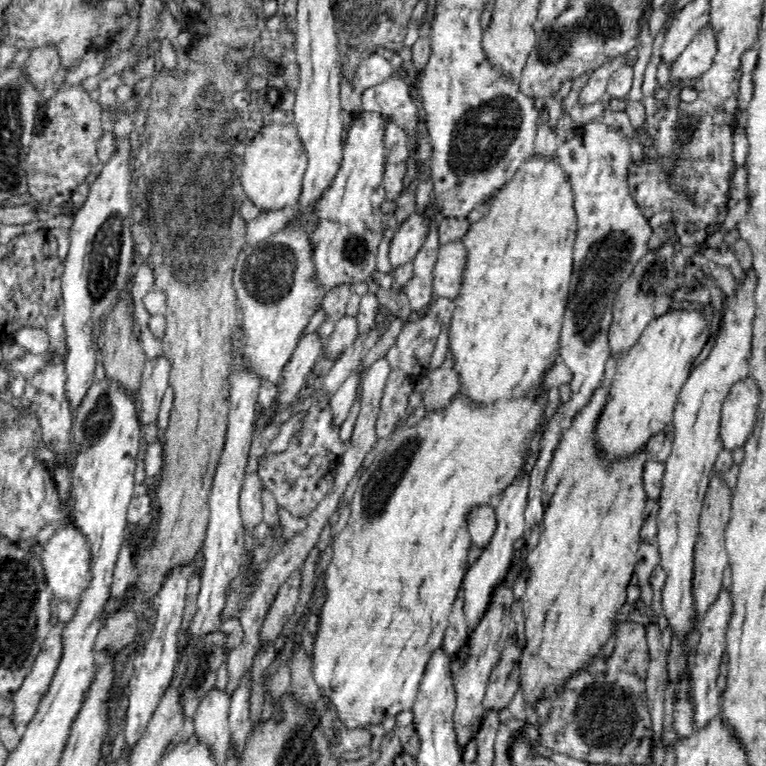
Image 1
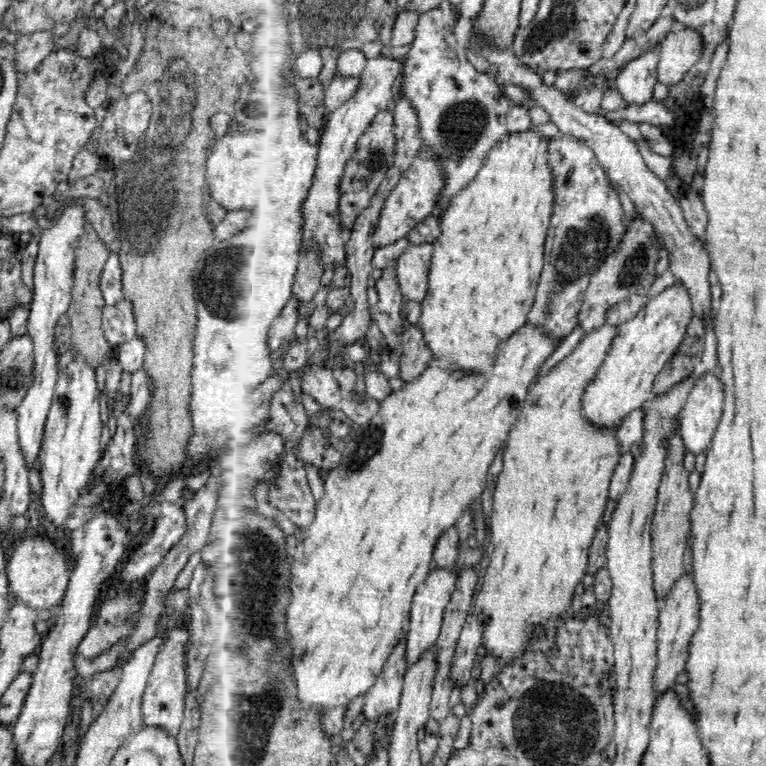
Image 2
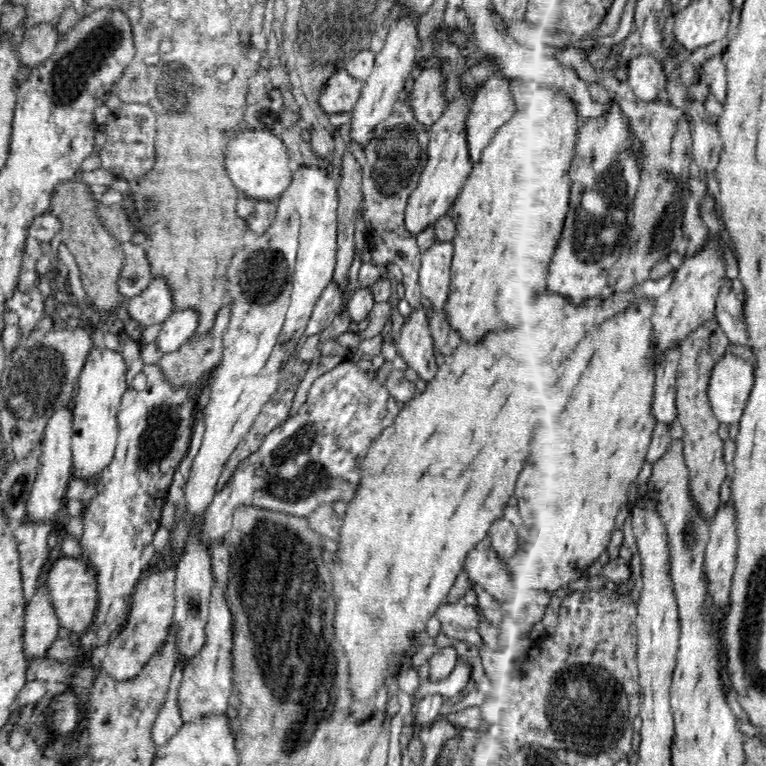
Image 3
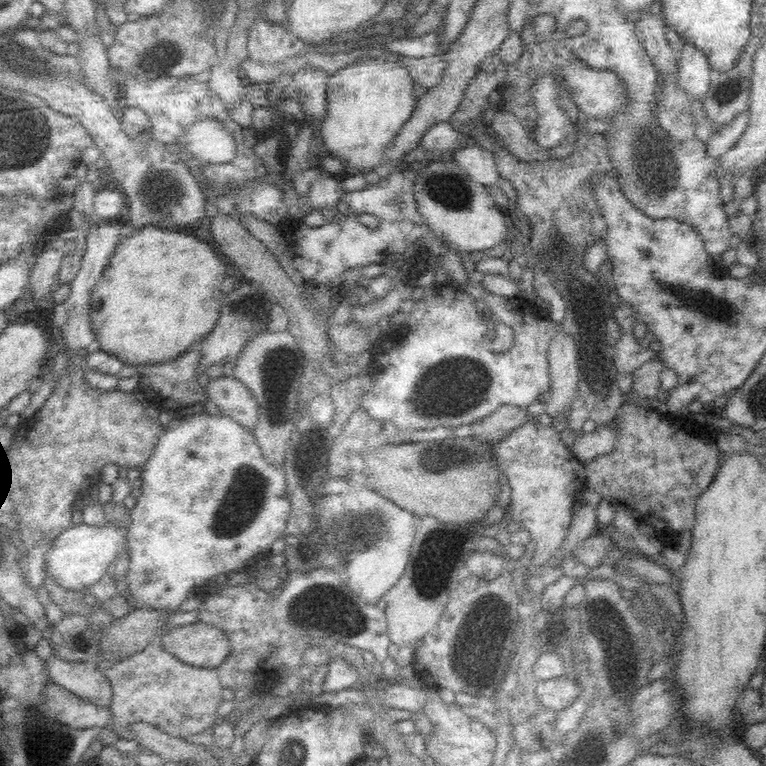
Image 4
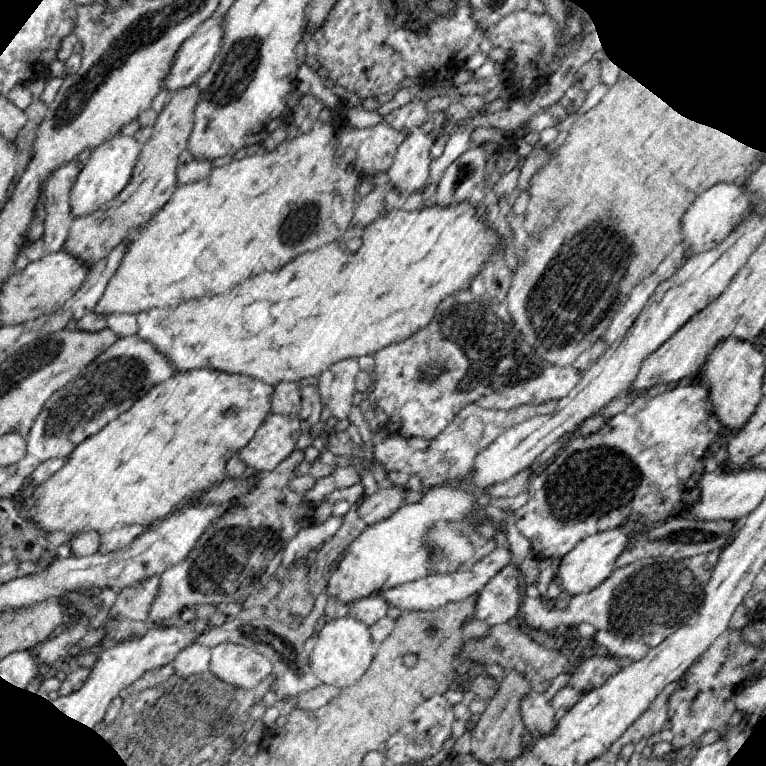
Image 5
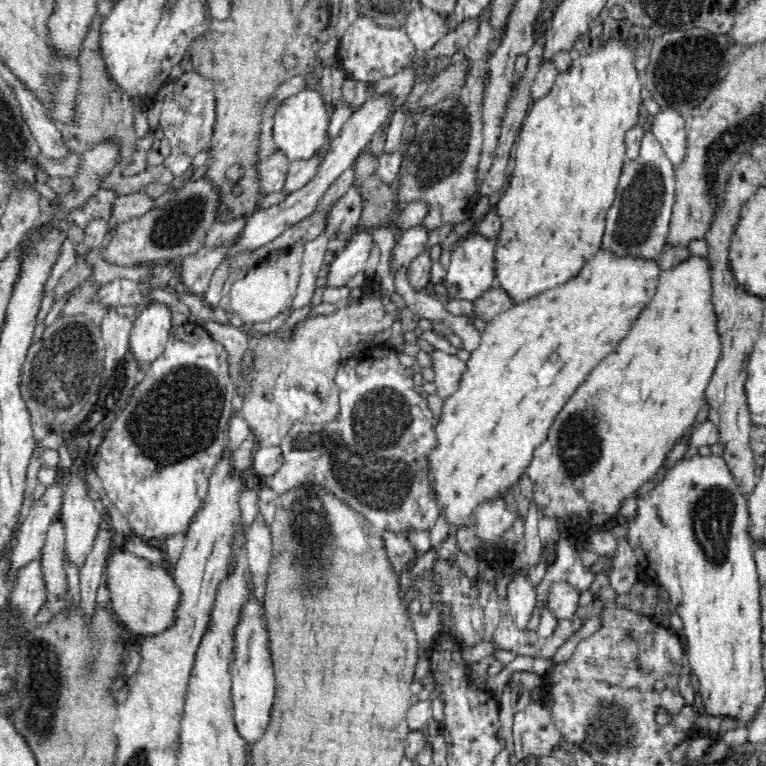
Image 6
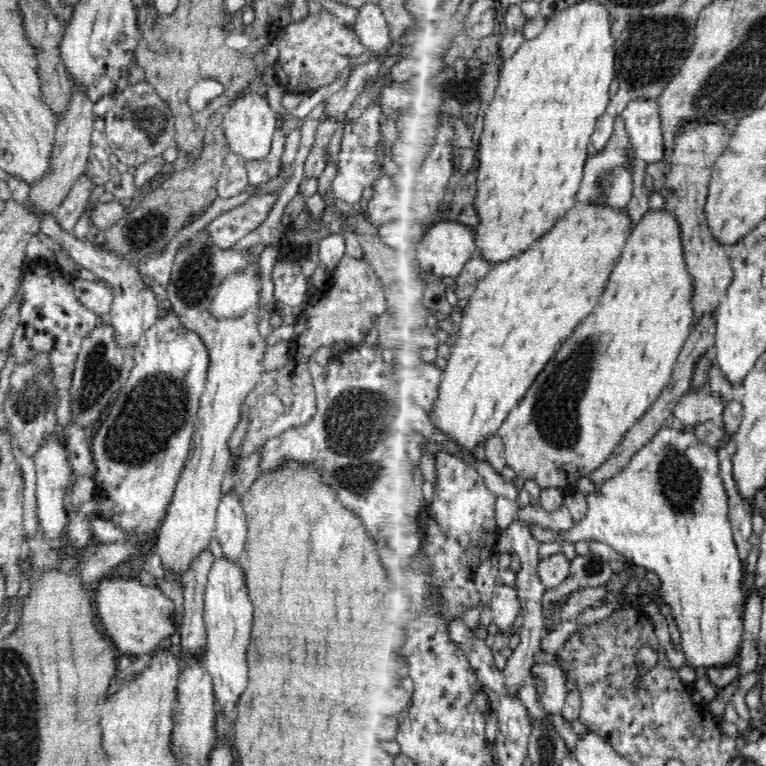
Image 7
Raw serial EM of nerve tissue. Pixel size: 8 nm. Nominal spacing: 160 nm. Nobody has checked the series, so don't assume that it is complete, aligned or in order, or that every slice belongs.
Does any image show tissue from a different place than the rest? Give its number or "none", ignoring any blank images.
4

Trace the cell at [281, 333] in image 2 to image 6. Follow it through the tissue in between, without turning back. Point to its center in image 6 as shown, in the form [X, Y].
[350, 262]

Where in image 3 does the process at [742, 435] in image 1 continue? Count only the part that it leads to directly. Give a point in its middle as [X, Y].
[733, 379]

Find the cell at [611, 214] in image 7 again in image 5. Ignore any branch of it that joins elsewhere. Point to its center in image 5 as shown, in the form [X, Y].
[284, 325]

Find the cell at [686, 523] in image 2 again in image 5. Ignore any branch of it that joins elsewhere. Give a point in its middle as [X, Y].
[91, 237]

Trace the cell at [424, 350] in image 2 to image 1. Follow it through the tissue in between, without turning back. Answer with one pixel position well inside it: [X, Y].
[445, 381]

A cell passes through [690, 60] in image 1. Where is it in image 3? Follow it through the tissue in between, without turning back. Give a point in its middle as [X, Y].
[703, 22]

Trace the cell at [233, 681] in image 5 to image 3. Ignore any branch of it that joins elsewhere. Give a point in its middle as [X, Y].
[338, 94]

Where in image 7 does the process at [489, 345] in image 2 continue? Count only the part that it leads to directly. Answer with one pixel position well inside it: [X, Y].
[537, 129]

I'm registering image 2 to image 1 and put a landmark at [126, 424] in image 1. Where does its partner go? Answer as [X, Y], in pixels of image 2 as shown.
[86, 432]

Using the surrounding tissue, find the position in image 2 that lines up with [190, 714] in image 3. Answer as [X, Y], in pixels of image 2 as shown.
[157, 704]

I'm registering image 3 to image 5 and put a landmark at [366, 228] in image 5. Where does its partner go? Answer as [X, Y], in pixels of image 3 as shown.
[493, 504]

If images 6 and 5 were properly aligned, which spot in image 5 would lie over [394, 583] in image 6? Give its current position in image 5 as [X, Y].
[509, 239]

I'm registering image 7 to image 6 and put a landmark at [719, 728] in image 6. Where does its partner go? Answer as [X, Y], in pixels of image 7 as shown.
[703, 705]

